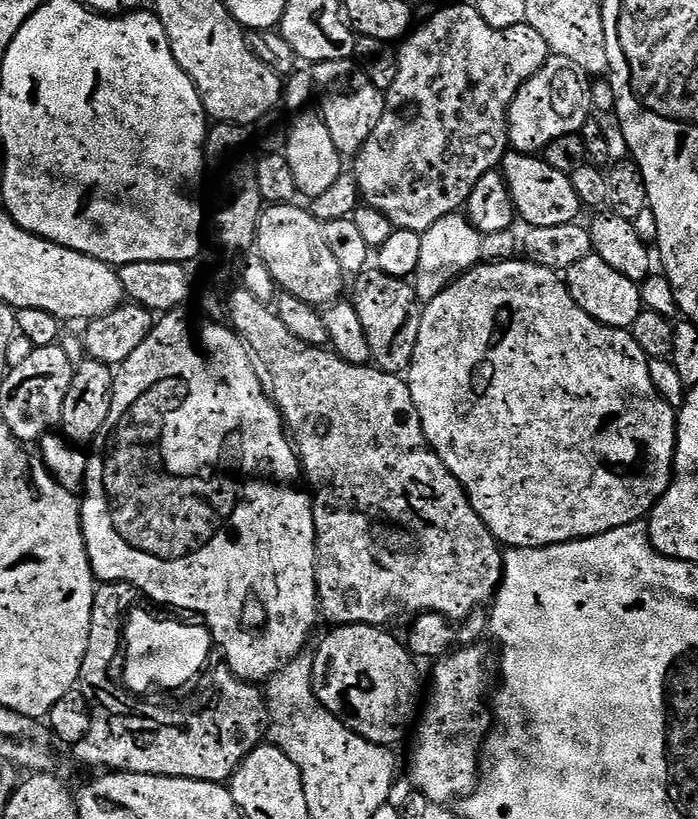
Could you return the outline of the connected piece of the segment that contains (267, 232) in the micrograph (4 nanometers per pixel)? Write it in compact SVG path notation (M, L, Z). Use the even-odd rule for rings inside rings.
M296 202L268 204L260 214L254 248L283 291L294 294L294 298L302 298L307 304L328 306L341 299L346 273L330 250L324 224L307 207L298 205Z

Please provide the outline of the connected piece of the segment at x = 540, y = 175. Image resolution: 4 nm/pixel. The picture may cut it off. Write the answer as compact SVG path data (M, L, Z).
M509 151L504 157L502 173L509 186L517 217L521 221L524 219L528 228L566 226L581 219L582 205L572 185L571 175L554 170L554 166L547 164L539 155Z

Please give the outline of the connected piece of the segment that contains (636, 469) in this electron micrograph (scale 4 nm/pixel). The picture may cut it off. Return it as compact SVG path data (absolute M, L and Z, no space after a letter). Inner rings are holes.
M519 259L504 260L501 264L487 264L487 262L484 262L475 268L470 268L464 275L459 276L449 288L442 290L442 294L438 294L438 298L429 300L423 305L420 313L418 346L414 350L414 358L406 373L406 379L410 394L414 398L414 406L420 415L422 430L426 434L428 444L436 451L441 462L450 470L450 474L454 474L454 478L458 478L458 482L464 487L464 492L468 495L468 500L472 503L472 509L478 514L478 518L482 518L482 522L492 532L492 535L500 541L501 545L508 548L549 548L552 544L565 544L571 540L580 540L583 536L606 534L610 530L618 530L618 526L639 524L651 513L652 508L660 501L660 498L668 493L668 487L672 484L676 462L677 409L671 408L654 390L654 382L650 382L649 358L643 352L642 347L638 346L638 342L632 337L631 331L622 328L611 328L609 324L598 321L590 314L586 314L586 310L582 310L582 306L578 306L575 296L569 292L567 283L557 273L531 263L527 259Z

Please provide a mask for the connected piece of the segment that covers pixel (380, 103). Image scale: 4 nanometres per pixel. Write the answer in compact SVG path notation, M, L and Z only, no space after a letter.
M355 59L318 62L311 65L310 71L318 104L320 100L318 111L326 122L326 130L330 130L330 138L334 138L334 146L338 146L341 157L355 157L366 146L378 122L382 122L386 111L385 93L370 82Z

